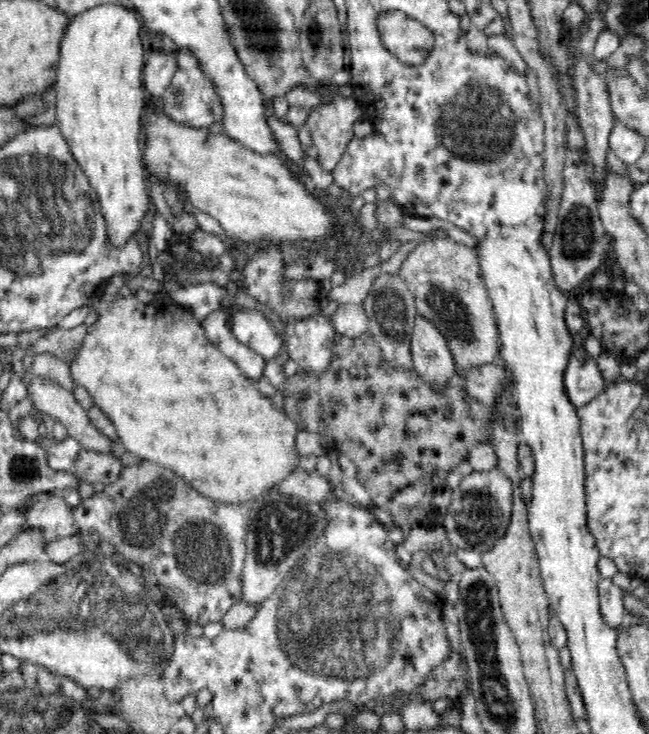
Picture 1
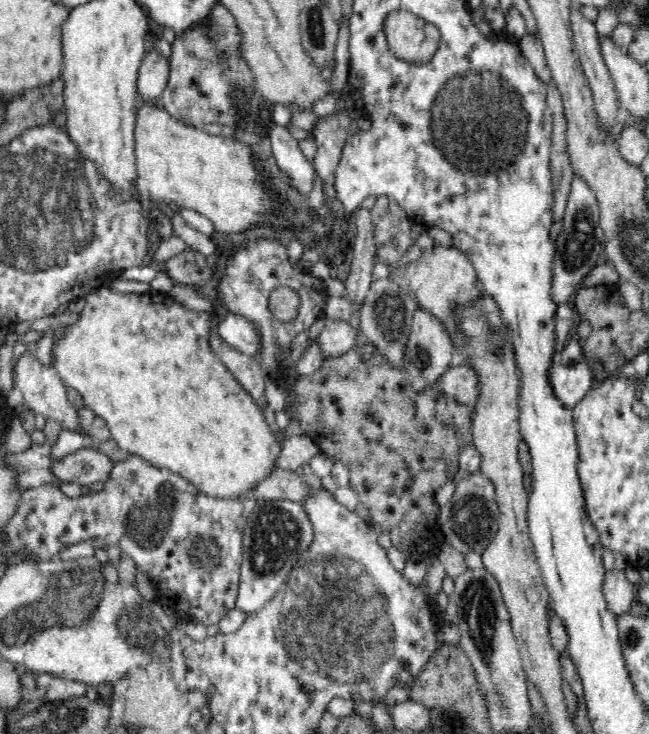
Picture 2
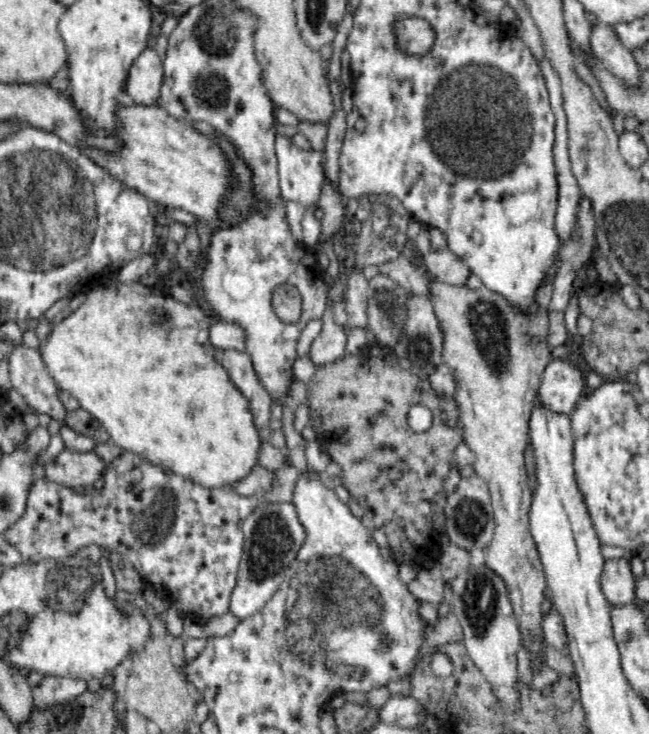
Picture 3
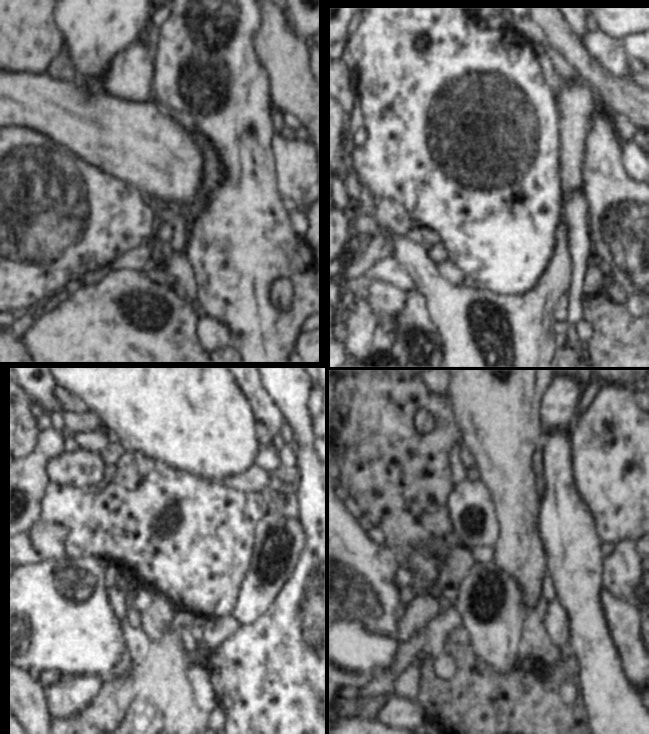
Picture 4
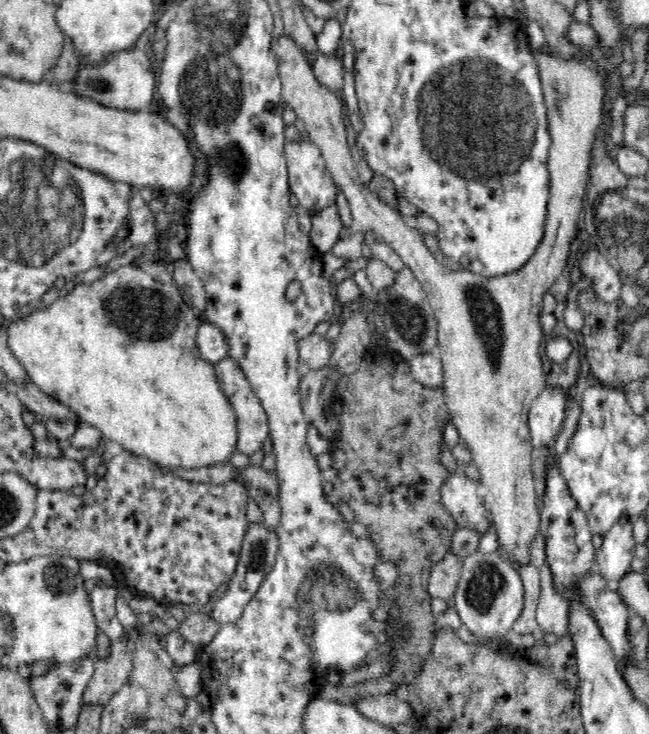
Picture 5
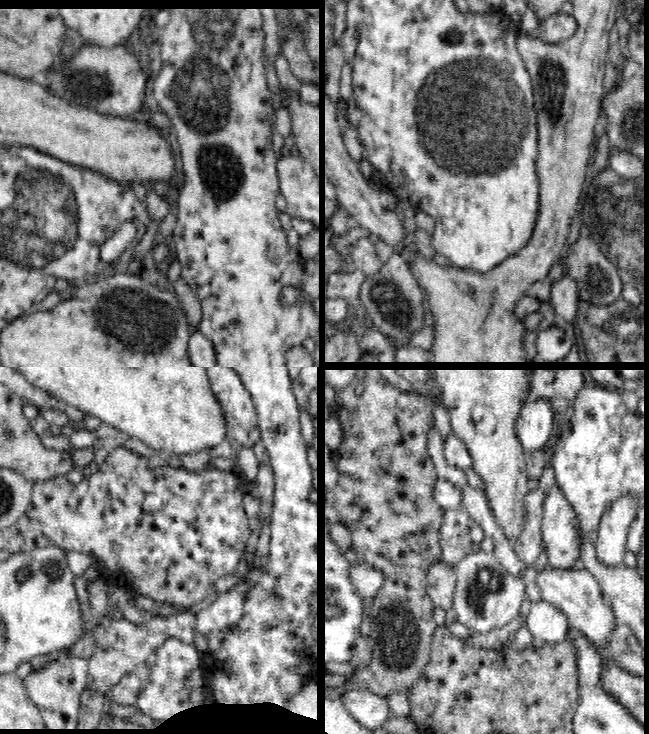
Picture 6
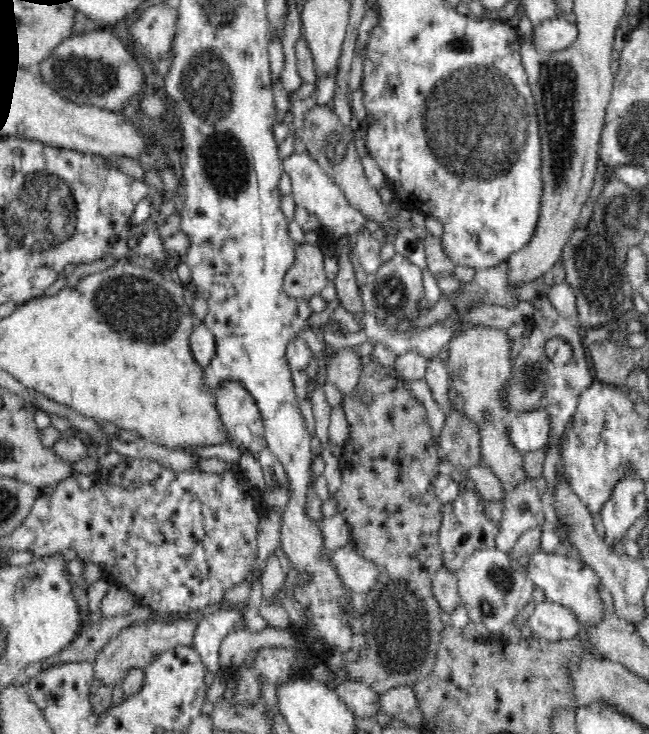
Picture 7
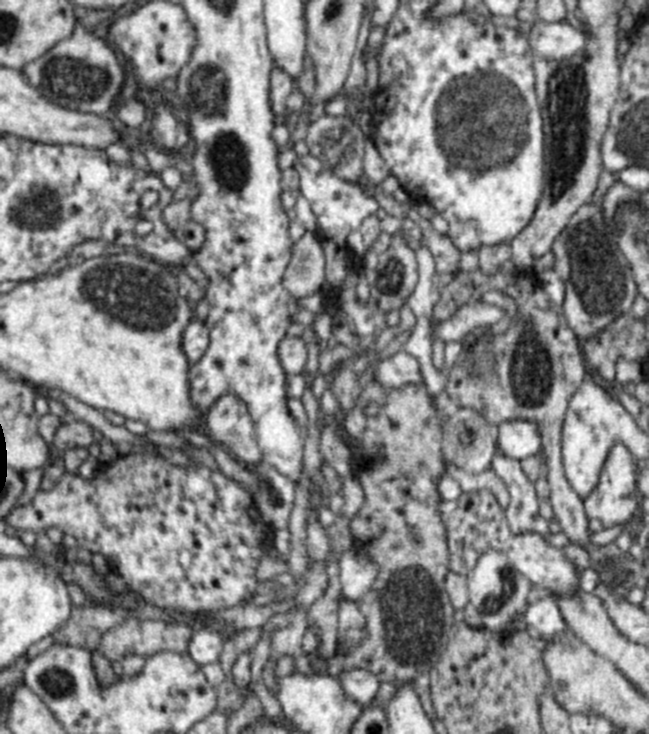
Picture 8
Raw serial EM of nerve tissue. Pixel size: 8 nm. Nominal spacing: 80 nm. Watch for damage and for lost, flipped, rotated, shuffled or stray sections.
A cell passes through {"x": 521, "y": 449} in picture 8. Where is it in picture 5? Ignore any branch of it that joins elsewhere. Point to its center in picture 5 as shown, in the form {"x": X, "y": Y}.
{"x": 546, "y": 418}

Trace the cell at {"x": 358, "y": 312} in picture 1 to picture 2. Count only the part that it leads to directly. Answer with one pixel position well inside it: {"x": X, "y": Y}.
{"x": 339, "y": 337}

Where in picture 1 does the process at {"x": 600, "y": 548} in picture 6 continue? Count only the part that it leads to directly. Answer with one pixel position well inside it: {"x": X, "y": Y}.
{"x": 610, "y": 595}

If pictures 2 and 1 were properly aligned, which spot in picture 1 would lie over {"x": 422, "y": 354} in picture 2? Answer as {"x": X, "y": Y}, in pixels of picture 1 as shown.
{"x": 423, "y": 343}

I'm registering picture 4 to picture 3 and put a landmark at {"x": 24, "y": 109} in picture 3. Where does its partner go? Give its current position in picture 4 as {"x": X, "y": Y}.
{"x": 18, "y": 103}

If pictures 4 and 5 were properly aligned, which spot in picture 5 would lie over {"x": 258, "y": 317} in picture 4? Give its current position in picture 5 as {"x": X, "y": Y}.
{"x": 265, "y": 322}

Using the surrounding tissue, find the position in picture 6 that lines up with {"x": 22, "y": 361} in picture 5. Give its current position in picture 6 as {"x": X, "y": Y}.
{"x": 22, "y": 366}

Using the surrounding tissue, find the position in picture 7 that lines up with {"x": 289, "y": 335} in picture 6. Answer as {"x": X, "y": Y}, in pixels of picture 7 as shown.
{"x": 295, "y": 327}

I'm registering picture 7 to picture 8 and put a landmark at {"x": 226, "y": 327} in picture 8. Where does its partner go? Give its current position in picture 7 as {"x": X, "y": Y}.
{"x": 225, "y": 330}

